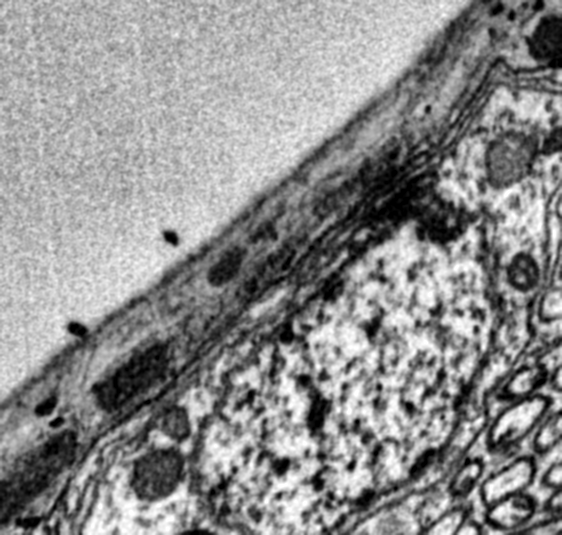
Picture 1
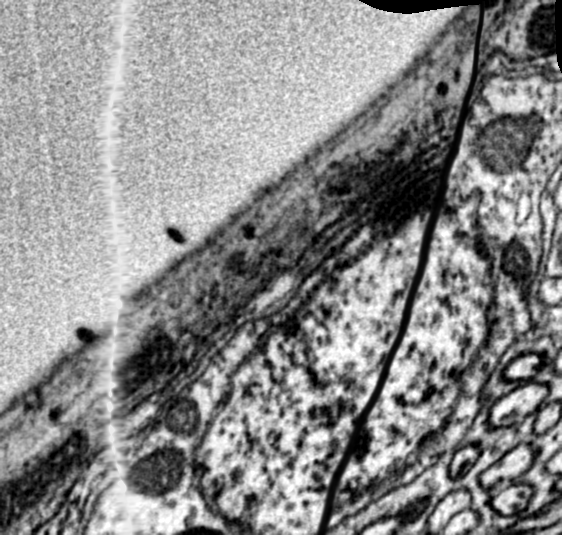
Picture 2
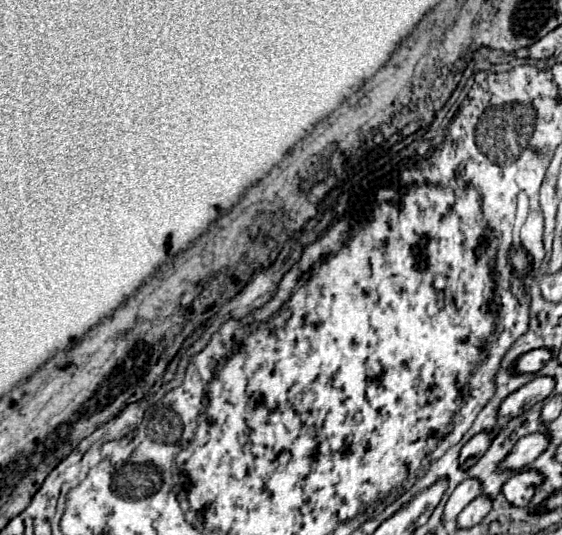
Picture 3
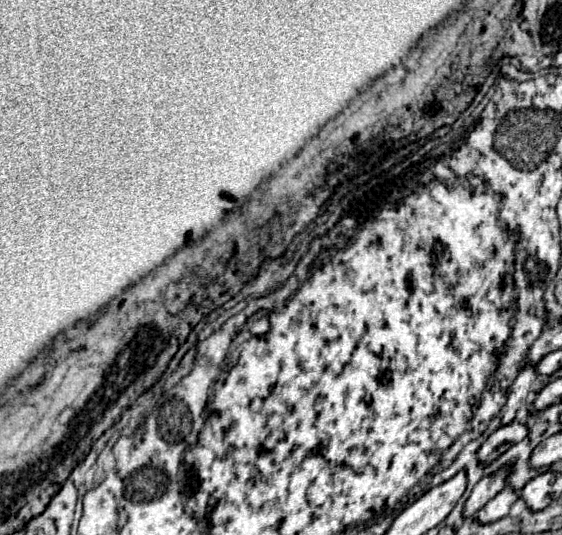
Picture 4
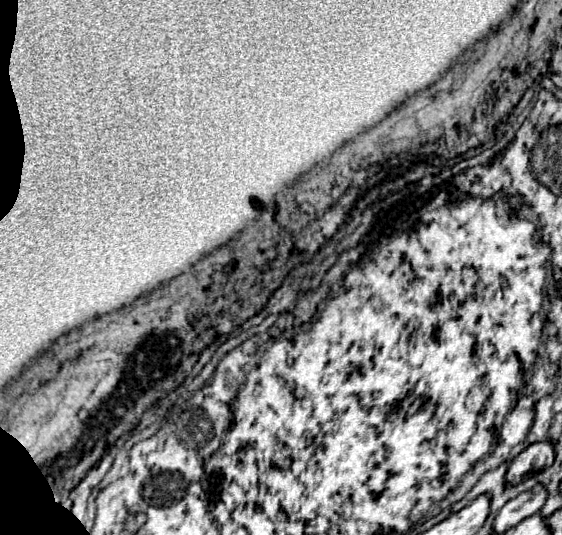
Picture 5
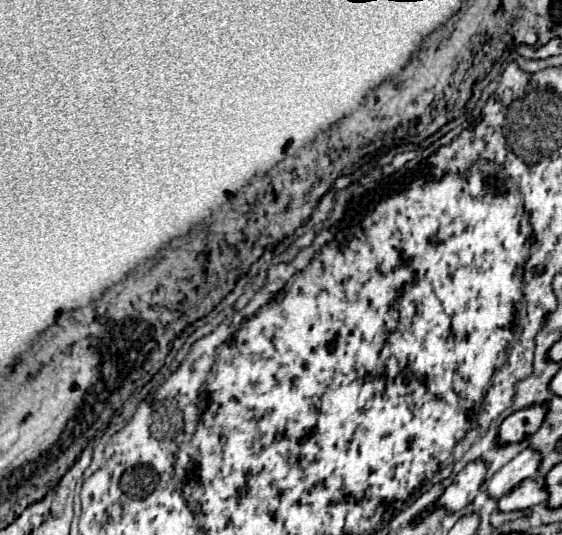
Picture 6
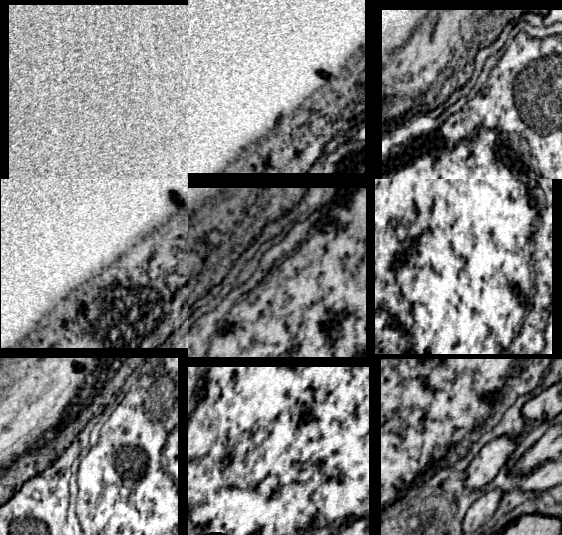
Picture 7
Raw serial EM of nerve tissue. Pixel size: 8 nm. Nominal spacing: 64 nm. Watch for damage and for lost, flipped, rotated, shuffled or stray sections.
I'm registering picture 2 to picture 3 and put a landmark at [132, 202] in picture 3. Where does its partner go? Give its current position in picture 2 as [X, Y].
[152, 194]

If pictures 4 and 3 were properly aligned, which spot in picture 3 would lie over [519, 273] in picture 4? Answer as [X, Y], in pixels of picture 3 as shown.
[508, 265]

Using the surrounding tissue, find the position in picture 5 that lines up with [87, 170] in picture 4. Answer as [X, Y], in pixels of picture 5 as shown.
[124, 173]

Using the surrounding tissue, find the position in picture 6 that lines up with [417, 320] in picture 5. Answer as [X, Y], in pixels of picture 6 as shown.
[393, 301]

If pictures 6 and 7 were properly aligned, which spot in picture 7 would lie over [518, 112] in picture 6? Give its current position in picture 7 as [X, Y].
[525, 86]

